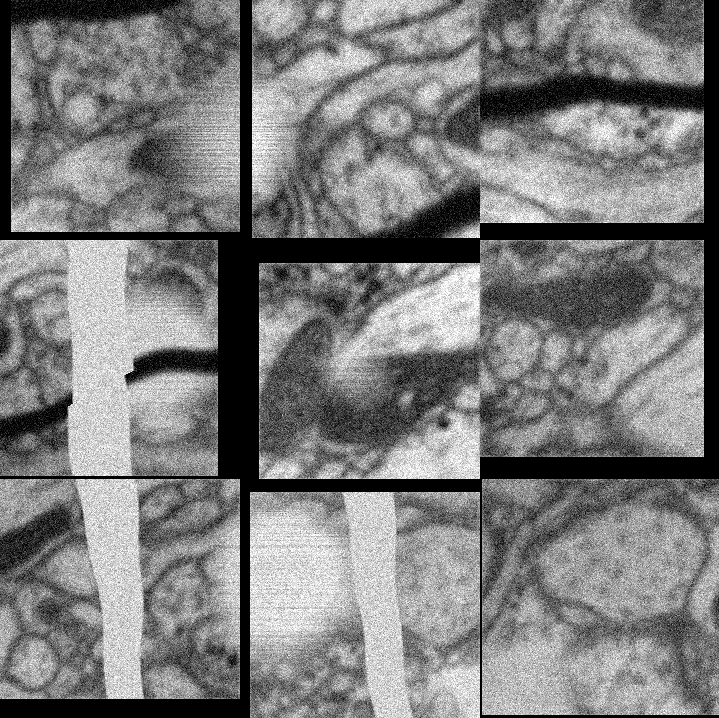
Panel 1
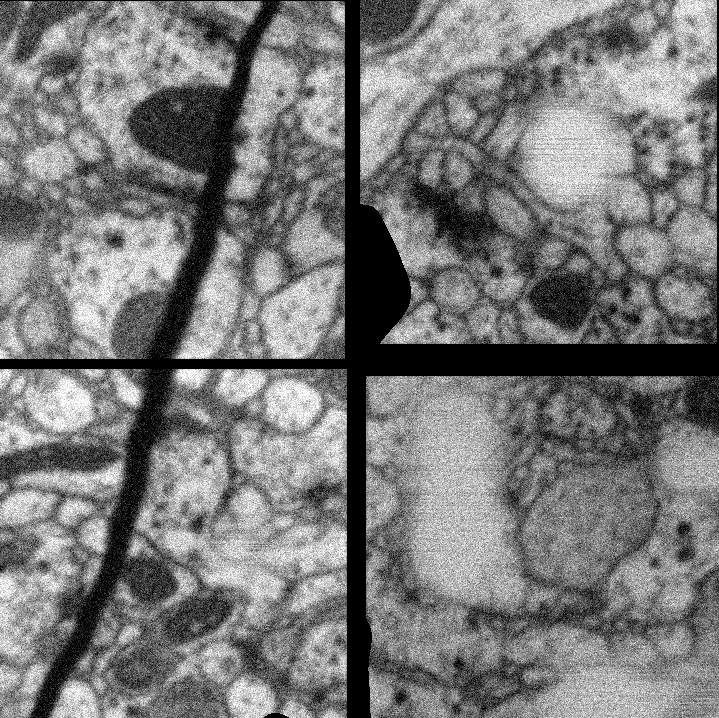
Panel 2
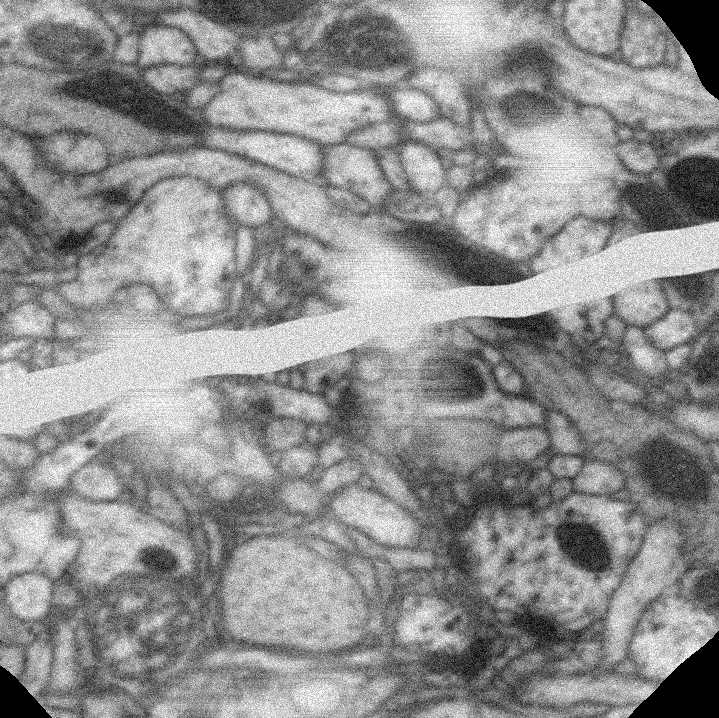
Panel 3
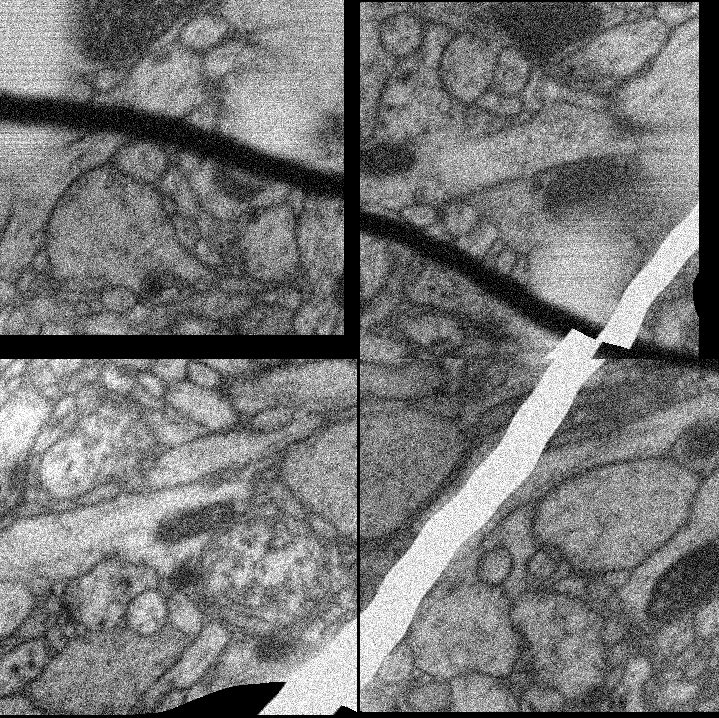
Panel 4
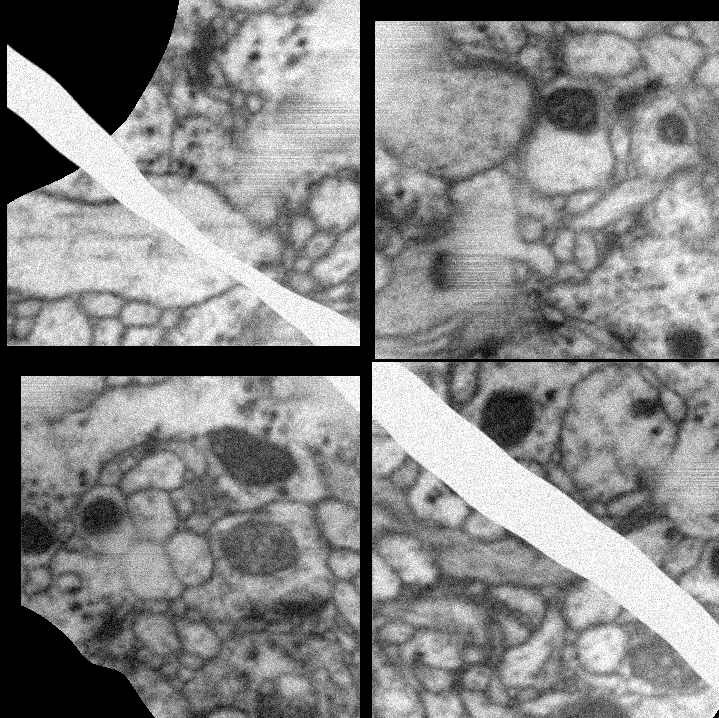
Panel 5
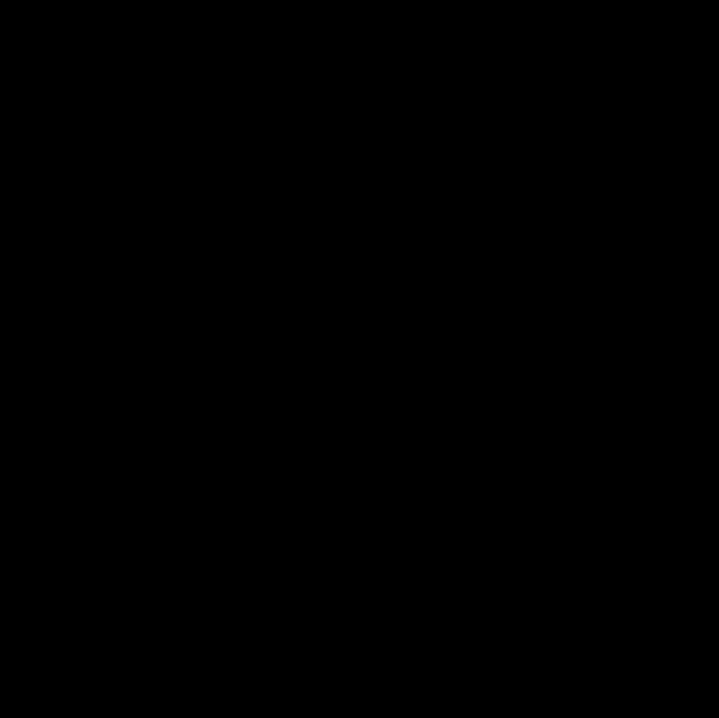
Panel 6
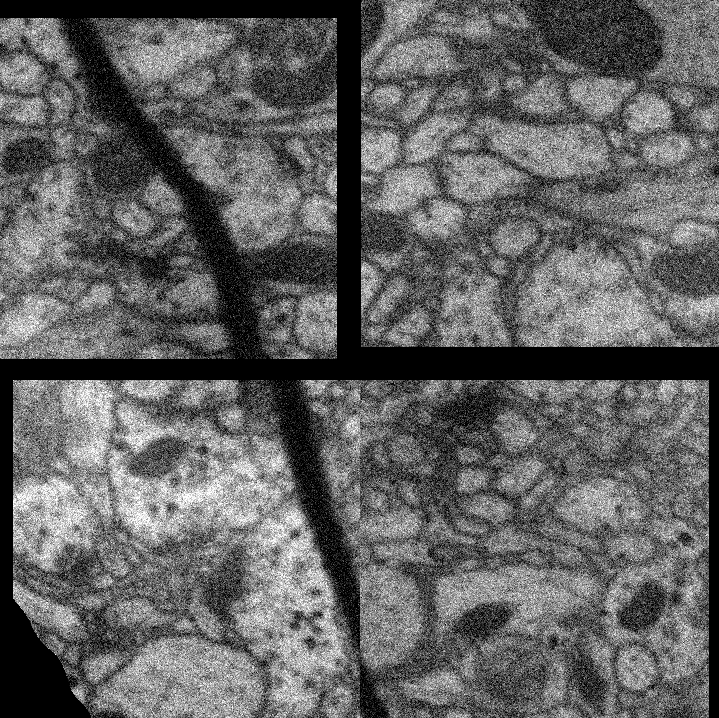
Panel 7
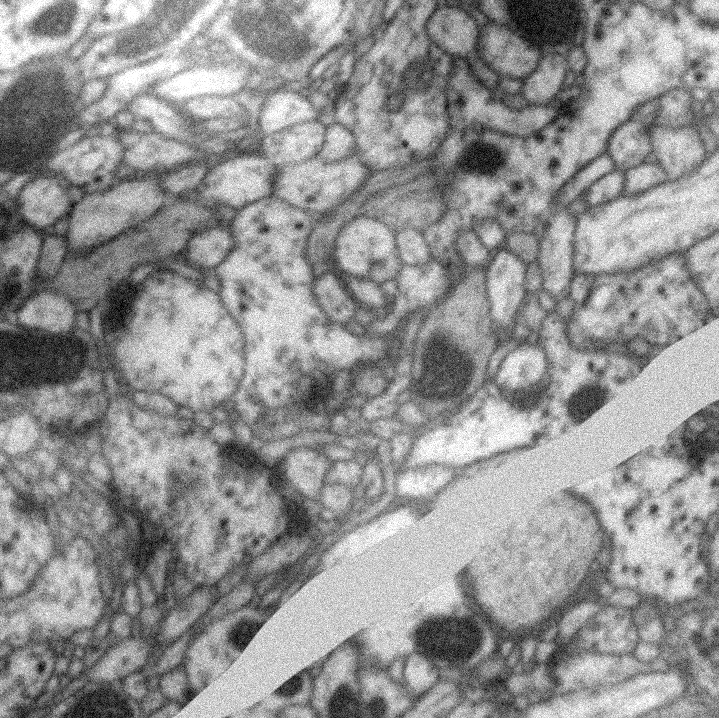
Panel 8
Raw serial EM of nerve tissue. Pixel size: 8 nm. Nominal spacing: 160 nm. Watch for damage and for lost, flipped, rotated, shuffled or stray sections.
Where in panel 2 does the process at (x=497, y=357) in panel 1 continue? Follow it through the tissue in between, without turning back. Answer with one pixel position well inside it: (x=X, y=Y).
(x=628, y=199)

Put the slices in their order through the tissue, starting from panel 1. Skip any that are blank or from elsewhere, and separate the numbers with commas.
1, 4, 3, 7, 8, 5, 2

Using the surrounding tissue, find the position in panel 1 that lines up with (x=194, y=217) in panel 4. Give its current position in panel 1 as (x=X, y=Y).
(x=465, y=172)

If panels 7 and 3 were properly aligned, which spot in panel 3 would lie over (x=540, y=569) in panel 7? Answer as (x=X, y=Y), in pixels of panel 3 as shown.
(x=150, y=527)

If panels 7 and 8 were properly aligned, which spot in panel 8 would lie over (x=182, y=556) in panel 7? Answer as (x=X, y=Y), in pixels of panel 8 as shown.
(x=706, y=417)

